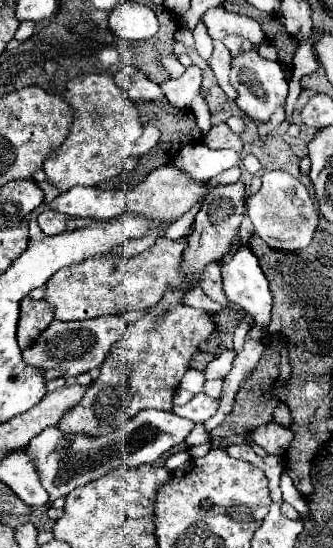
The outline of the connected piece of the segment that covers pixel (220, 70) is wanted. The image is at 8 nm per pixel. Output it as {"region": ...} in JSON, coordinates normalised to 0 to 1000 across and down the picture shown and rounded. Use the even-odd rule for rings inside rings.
{"region":[[[640,75],[640,100],[625,109],[664,162],[682,170],[688,181],[706,181],[706,162],[694,162],[691,130],[694,130],[694,100],[688,89],[664,78],[664,75]]]}

